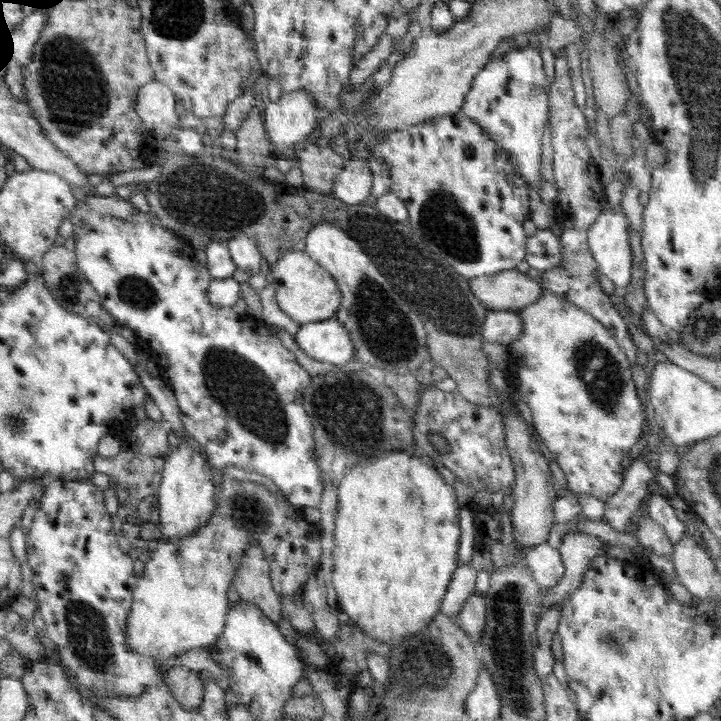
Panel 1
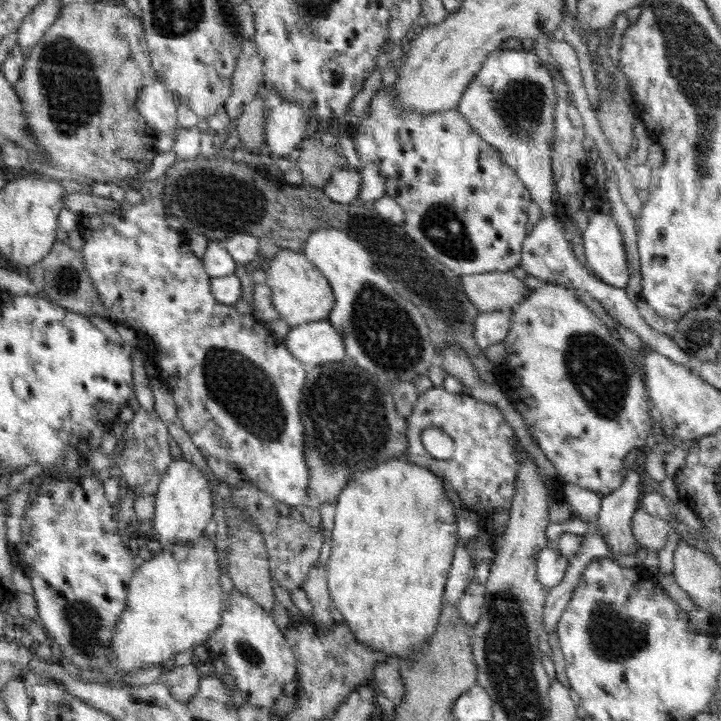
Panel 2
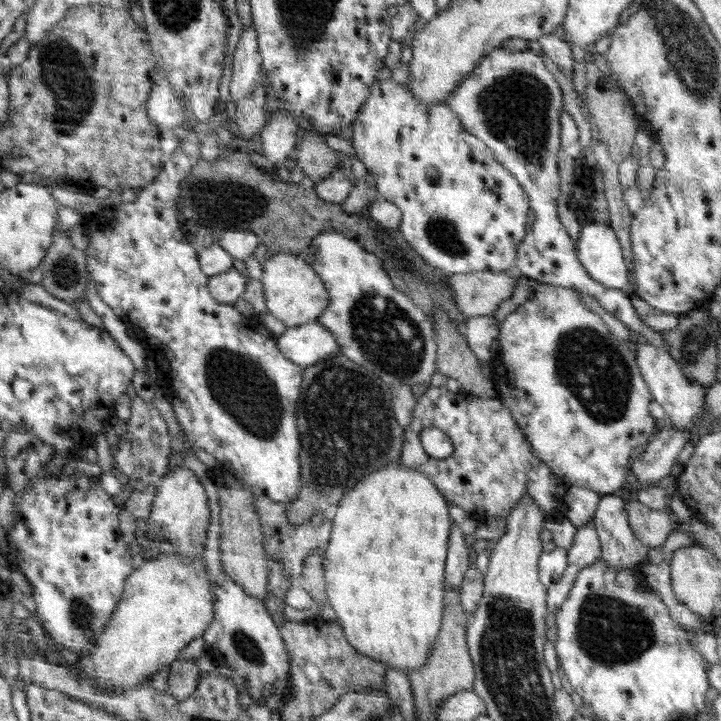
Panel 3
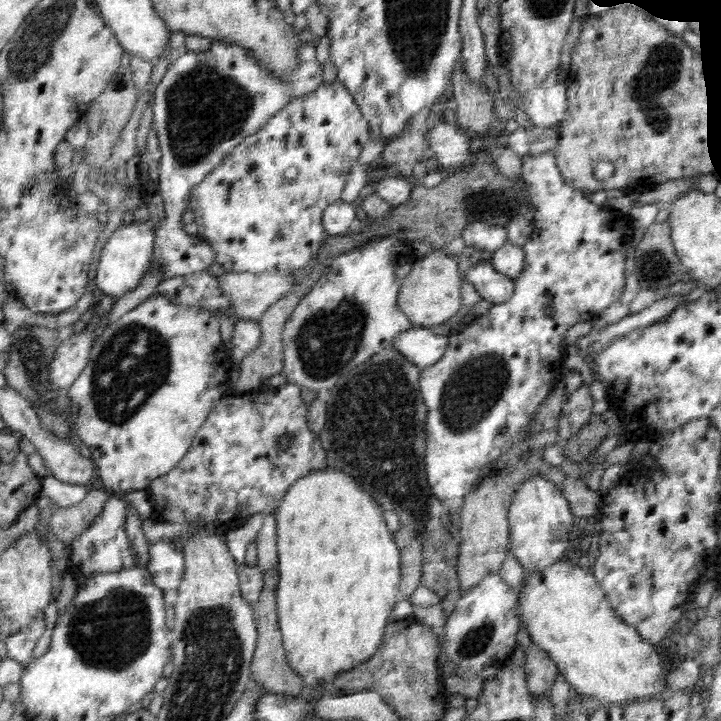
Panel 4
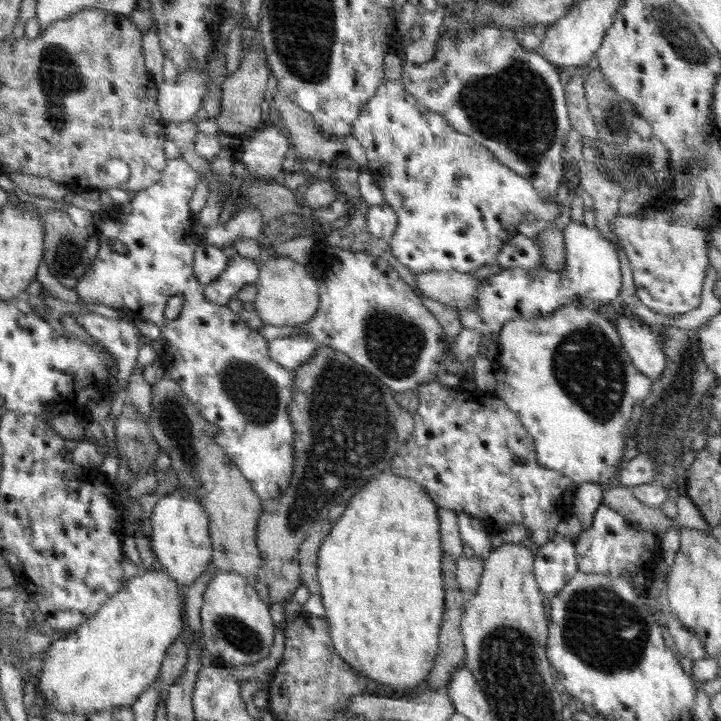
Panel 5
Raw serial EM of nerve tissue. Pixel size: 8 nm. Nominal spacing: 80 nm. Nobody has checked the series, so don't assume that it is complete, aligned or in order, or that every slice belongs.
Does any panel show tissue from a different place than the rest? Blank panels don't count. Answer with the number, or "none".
none

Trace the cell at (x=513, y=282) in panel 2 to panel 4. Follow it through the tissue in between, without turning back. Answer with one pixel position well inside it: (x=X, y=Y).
(x=250, y=295)

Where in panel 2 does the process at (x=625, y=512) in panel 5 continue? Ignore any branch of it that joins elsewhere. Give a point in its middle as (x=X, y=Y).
(x=651, y=532)

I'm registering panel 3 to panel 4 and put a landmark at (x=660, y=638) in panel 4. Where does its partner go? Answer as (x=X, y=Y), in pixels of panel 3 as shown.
(x=60, y=638)

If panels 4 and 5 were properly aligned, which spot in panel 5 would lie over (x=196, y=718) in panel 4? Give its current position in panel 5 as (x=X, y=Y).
(x=524, y=718)

